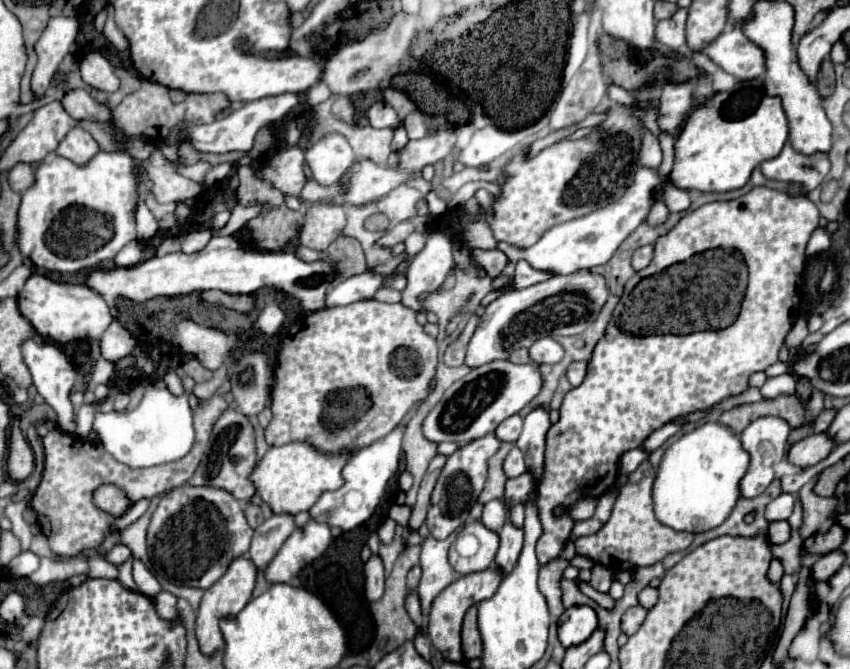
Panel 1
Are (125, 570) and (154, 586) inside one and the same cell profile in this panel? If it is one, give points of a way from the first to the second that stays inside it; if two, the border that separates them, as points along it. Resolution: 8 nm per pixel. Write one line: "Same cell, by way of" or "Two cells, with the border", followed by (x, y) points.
Two cells, with the border (132, 560), (132, 579), (134, 580), (134, 583), (136, 583), (136, 585), (138, 586), (139, 592)

